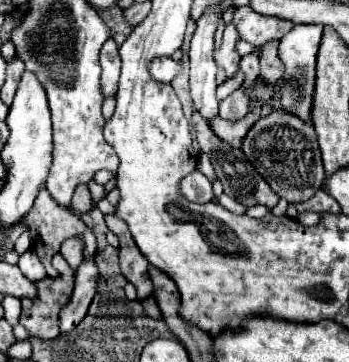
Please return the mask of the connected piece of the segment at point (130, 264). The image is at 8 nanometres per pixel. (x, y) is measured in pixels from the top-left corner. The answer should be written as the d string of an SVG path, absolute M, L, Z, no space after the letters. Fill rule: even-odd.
M105 216L105 222L107 222L109 230L115 232L117 238L119 238L121 272L137 288L137 300L143 300L143 298L151 296L153 288L151 288L151 280L147 276L149 262L139 252L139 248L135 246L135 242L133 242L133 238L127 230L127 224L123 220L117 220L117 216Z

